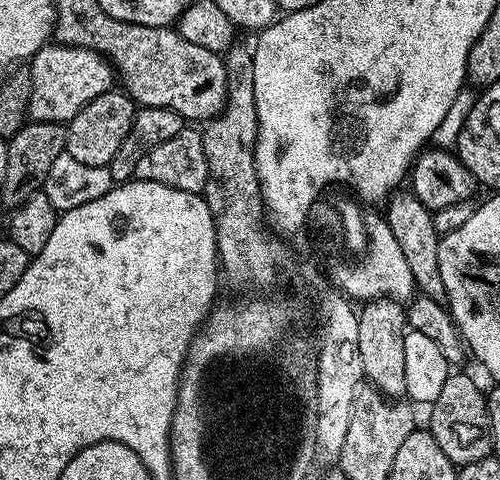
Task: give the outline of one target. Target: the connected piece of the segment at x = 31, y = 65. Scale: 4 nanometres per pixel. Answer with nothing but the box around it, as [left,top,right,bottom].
[27,42,117,123]

